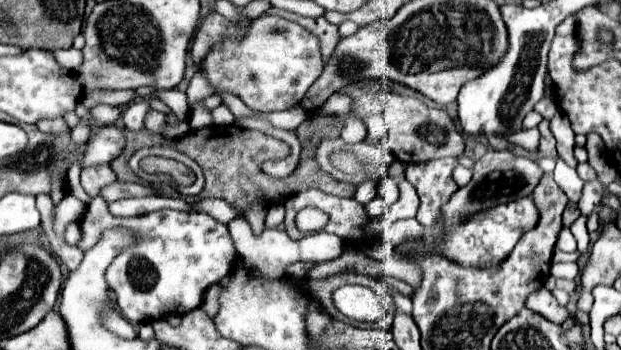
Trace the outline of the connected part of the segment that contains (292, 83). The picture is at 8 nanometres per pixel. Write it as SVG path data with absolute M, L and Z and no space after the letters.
M259 16L251 20L243 38L217 40L201 64L197 64L197 72L209 80L215 94L229 92L259 112L297 106L321 70L323 54L319 38L279 16Z

